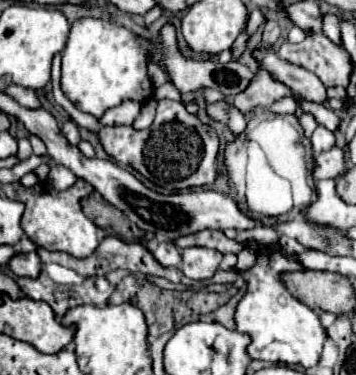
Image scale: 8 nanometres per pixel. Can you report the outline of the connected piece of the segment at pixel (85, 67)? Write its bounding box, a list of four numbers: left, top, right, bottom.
[60,18,154,118]

